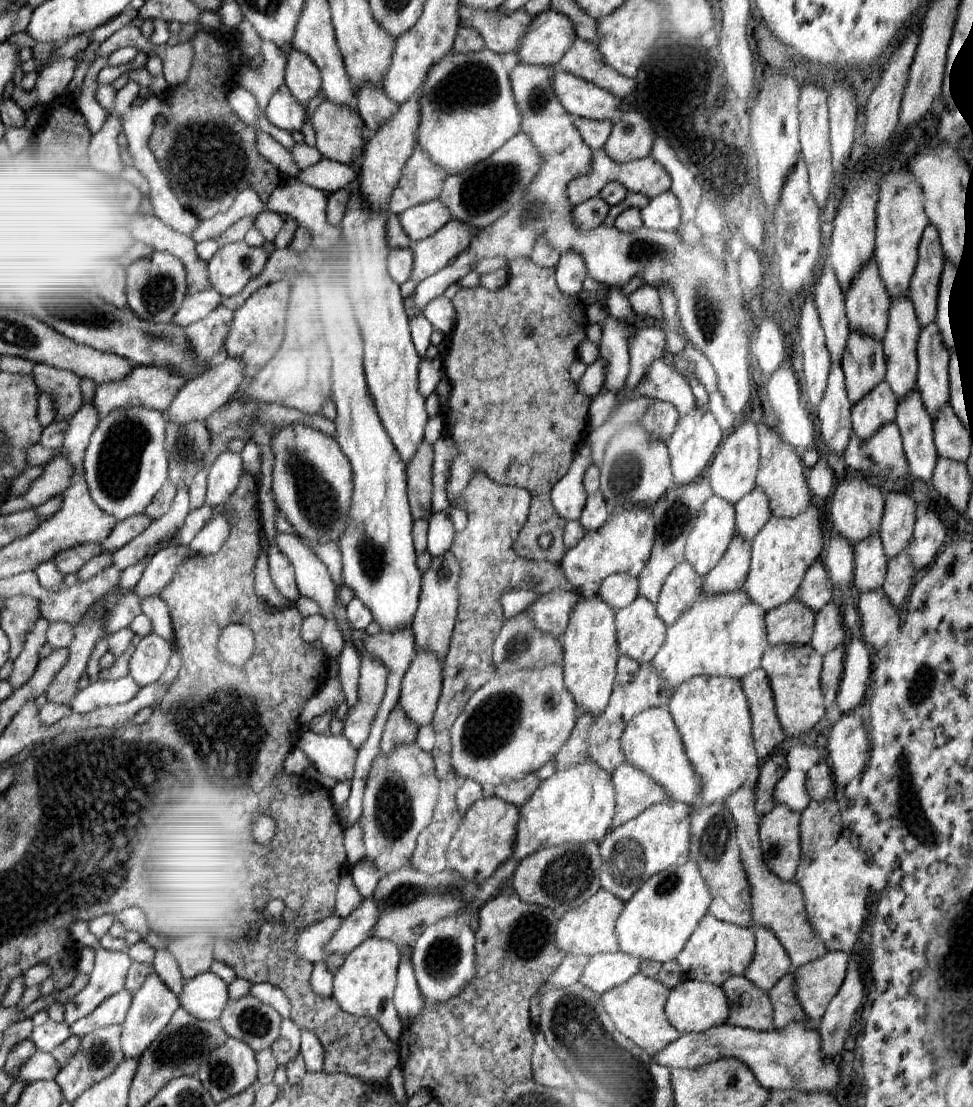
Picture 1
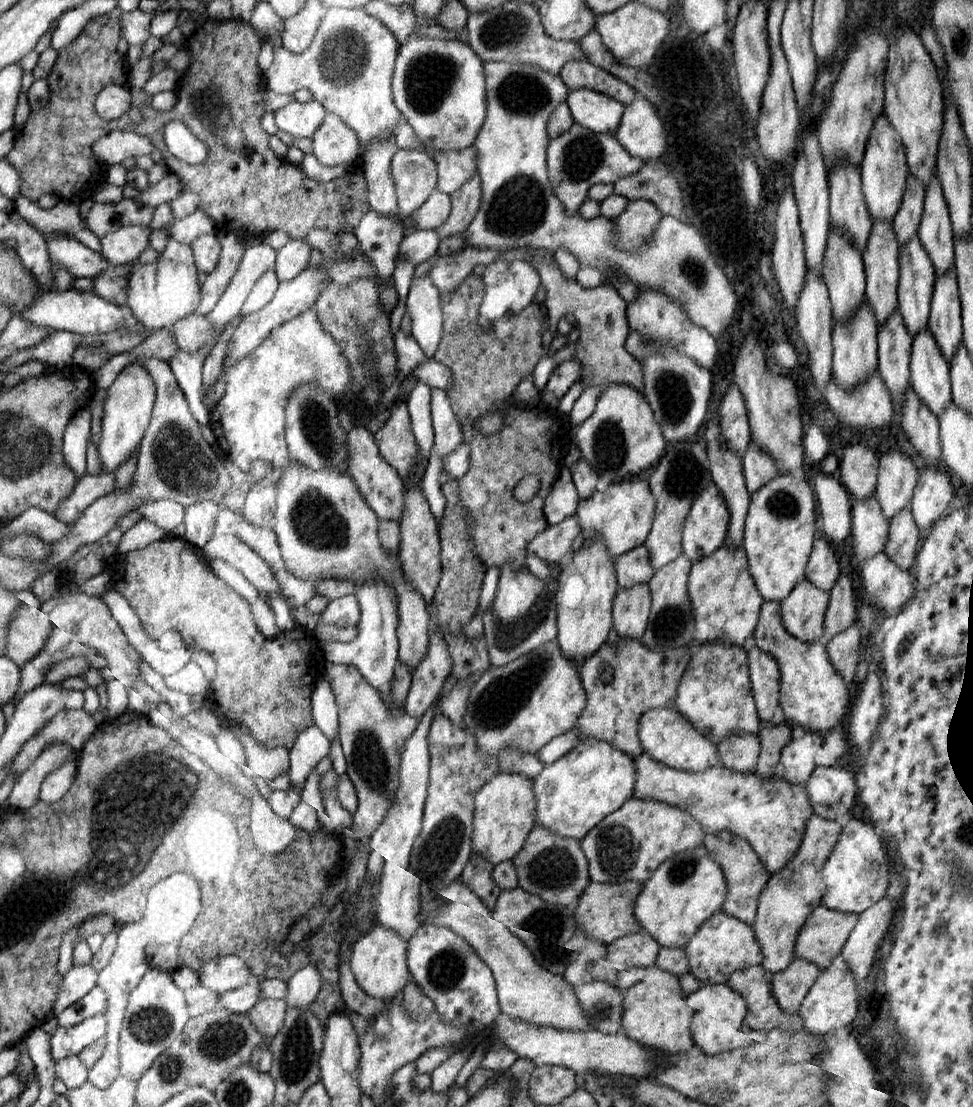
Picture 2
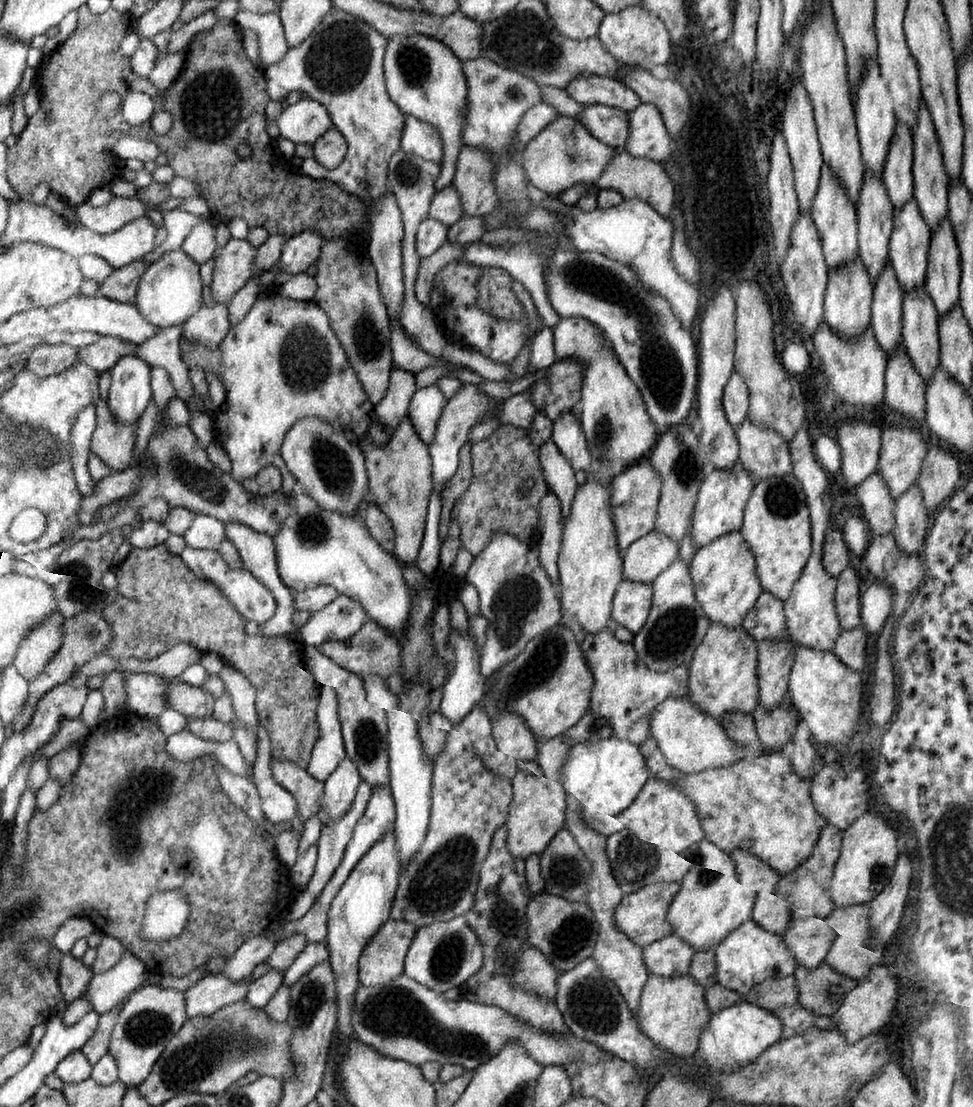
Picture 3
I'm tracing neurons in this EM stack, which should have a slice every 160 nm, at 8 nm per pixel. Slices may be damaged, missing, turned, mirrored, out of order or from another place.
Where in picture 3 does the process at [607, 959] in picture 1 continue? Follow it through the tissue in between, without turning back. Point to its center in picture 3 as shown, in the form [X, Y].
[670, 957]

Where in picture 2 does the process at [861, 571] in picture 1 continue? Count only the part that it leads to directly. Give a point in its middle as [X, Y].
[870, 527]

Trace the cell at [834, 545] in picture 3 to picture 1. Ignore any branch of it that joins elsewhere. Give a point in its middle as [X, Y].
[816, 591]

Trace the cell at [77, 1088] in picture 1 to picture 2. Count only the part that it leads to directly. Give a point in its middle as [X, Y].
[173, 908]

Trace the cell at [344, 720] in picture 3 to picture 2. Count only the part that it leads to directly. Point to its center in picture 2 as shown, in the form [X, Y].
[370, 738]

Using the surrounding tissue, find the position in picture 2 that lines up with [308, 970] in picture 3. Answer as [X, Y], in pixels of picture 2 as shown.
[307, 971]

